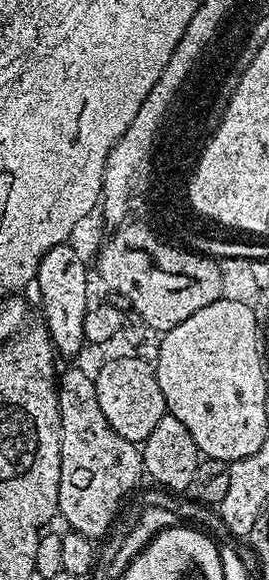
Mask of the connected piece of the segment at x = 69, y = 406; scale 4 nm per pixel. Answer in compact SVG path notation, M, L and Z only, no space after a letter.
M67 369L58 374L57 388L59 391L59 442L61 443L61 479L59 480L59 507L57 510L60 518L67 520L66 528L72 533L79 533L90 539L103 537L111 529L111 524L115 521L115 516L119 513L119 504L134 491L139 485L139 480L144 480L143 472L143 454L140 446L136 442L125 439L121 435L117 435L117 431L113 431L113 427L109 427L109 419L105 419L105 411L101 411L101 403L97 403L97 387L95 386L94 376L83 369Z

